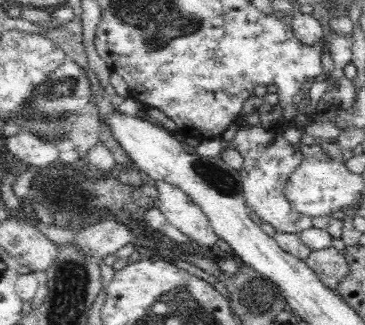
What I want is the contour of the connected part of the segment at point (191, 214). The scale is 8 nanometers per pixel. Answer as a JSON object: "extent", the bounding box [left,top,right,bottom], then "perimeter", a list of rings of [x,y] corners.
{"extent":[153,180,219,246],"perimeter":[[[159,180],[153,182],[159,194],[161,203],[157,206],[164,217],[167,218],[179,232],[194,239],[199,246],[215,246],[219,237],[211,230],[208,217],[195,205],[189,196],[183,193],[179,187]]]}

